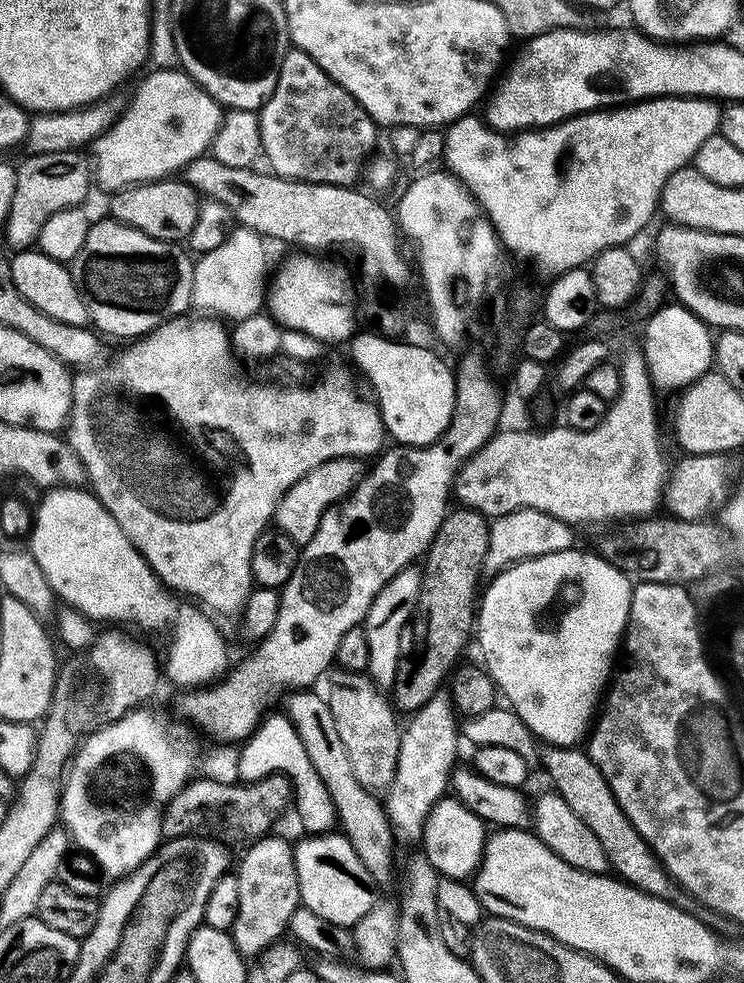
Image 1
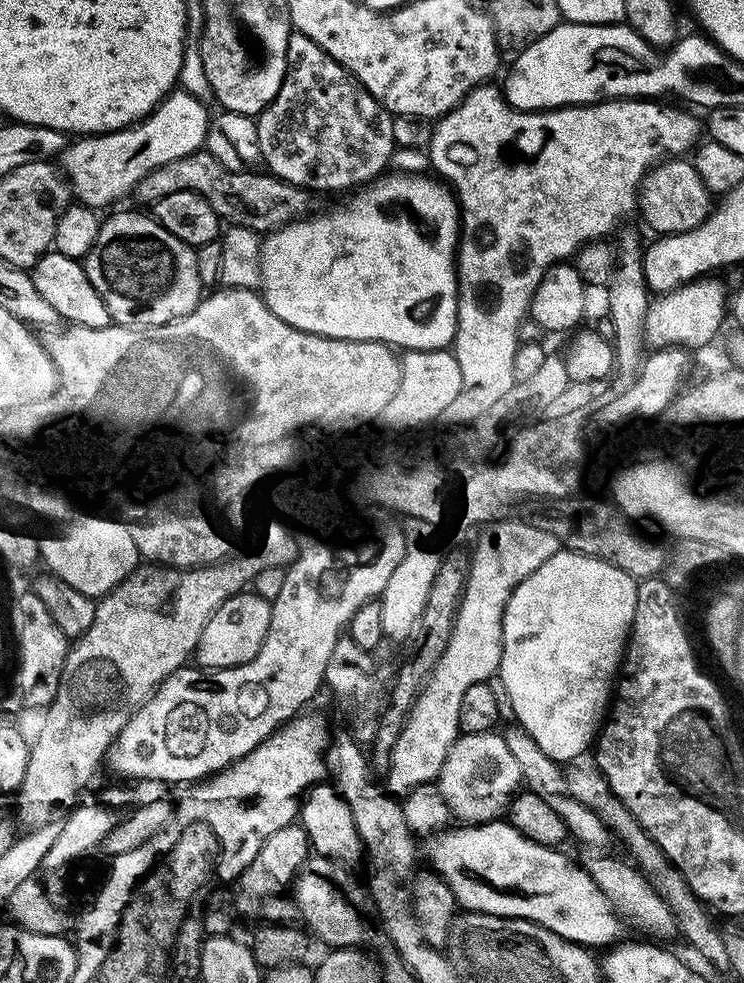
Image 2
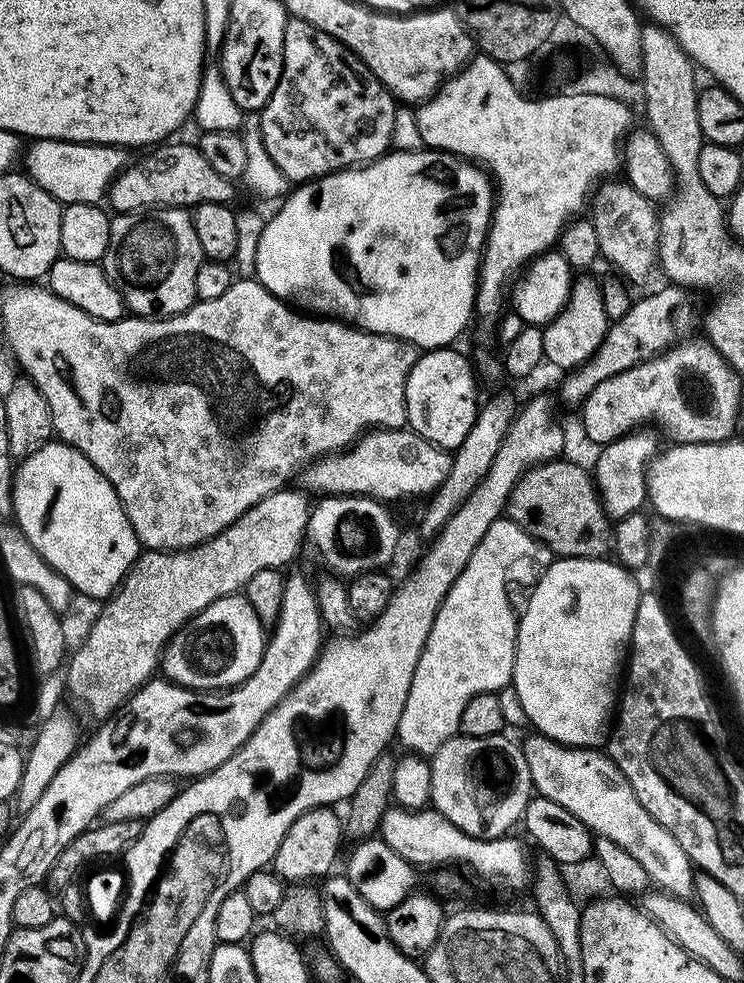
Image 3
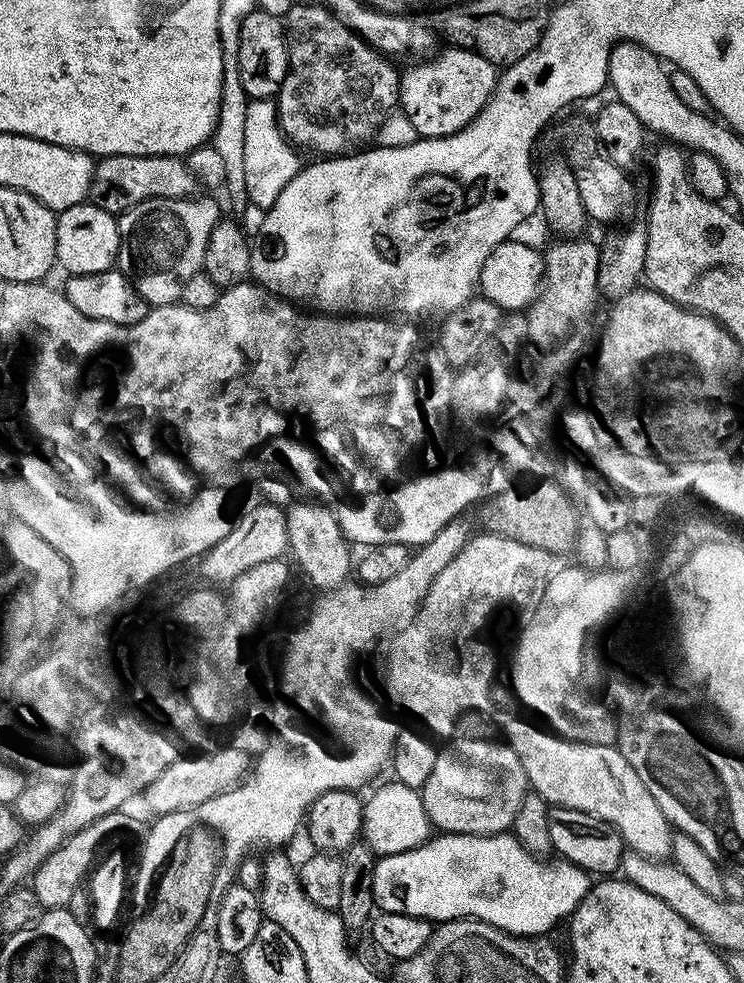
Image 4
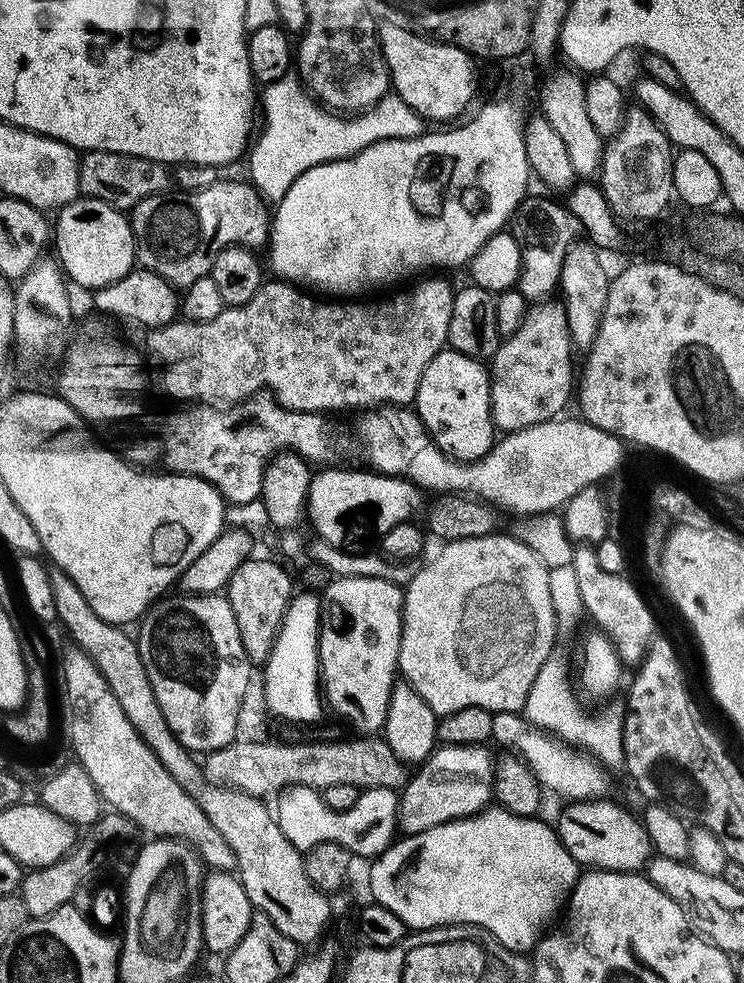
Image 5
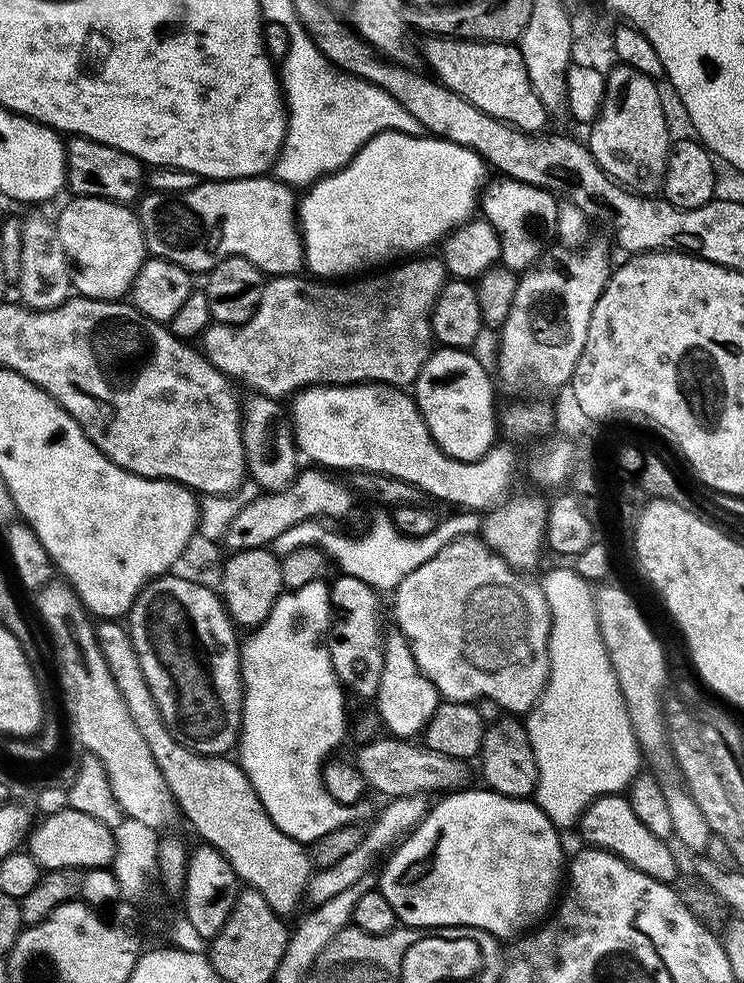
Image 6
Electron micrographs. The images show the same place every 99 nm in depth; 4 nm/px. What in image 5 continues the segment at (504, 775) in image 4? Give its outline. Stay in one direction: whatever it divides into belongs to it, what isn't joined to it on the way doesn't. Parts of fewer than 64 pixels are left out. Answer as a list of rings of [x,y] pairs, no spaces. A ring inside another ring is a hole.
[[[446,744],[436,751],[409,775],[400,797],[401,833],[409,836],[430,830],[442,823],[466,819],[483,812],[493,803],[492,787],[496,781],[496,760],[487,747],[471,744]]]

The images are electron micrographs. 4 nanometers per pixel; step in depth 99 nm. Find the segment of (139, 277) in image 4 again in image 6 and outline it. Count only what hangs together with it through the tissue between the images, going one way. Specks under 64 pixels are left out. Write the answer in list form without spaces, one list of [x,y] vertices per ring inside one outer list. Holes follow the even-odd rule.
[[[268,174],[237,180],[209,180],[194,190],[175,194],[149,191],[138,204],[147,255],[174,262],[193,274],[207,274],[218,262],[231,256],[254,262],[254,266],[272,278],[299,273],[305,267],[304,241],[298,227],[298,196],[295,194],[289,185]]]

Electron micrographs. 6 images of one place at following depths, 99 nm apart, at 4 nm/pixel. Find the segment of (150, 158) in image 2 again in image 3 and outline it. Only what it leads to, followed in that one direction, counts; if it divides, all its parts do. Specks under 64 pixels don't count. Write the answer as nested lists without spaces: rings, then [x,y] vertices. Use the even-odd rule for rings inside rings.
[[[37,140],[29,145],[22,156],[23,171],[61,206],[99,205],[107,197],[112,179],[130,163],[129,153],[114,144],[75,144],[69,140]]]

